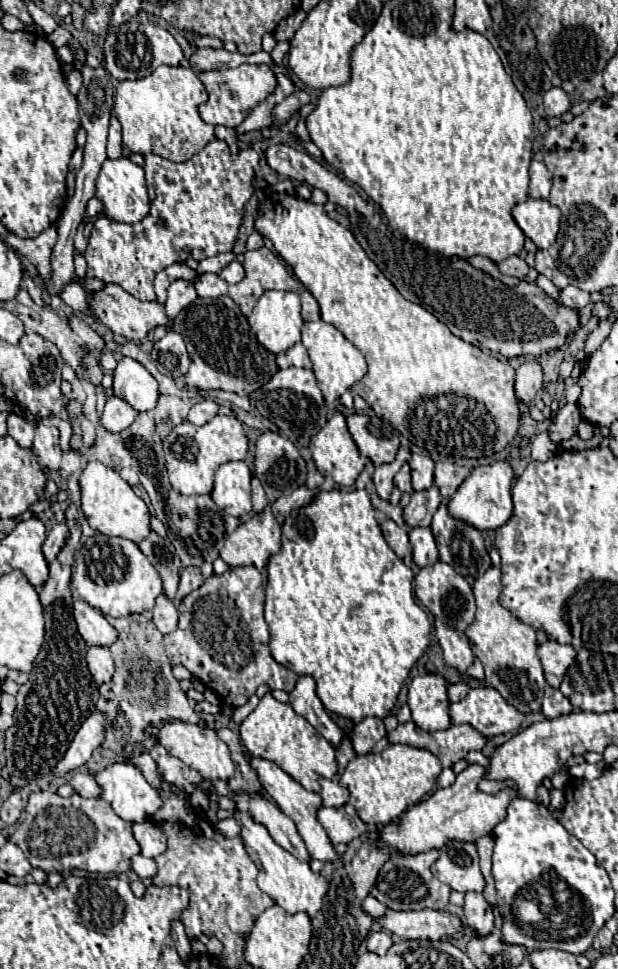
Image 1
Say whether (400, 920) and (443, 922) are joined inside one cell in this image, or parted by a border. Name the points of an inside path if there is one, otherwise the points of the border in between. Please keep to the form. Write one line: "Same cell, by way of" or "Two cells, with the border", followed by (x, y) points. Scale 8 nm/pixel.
Same cell, by way of (430, 915)

